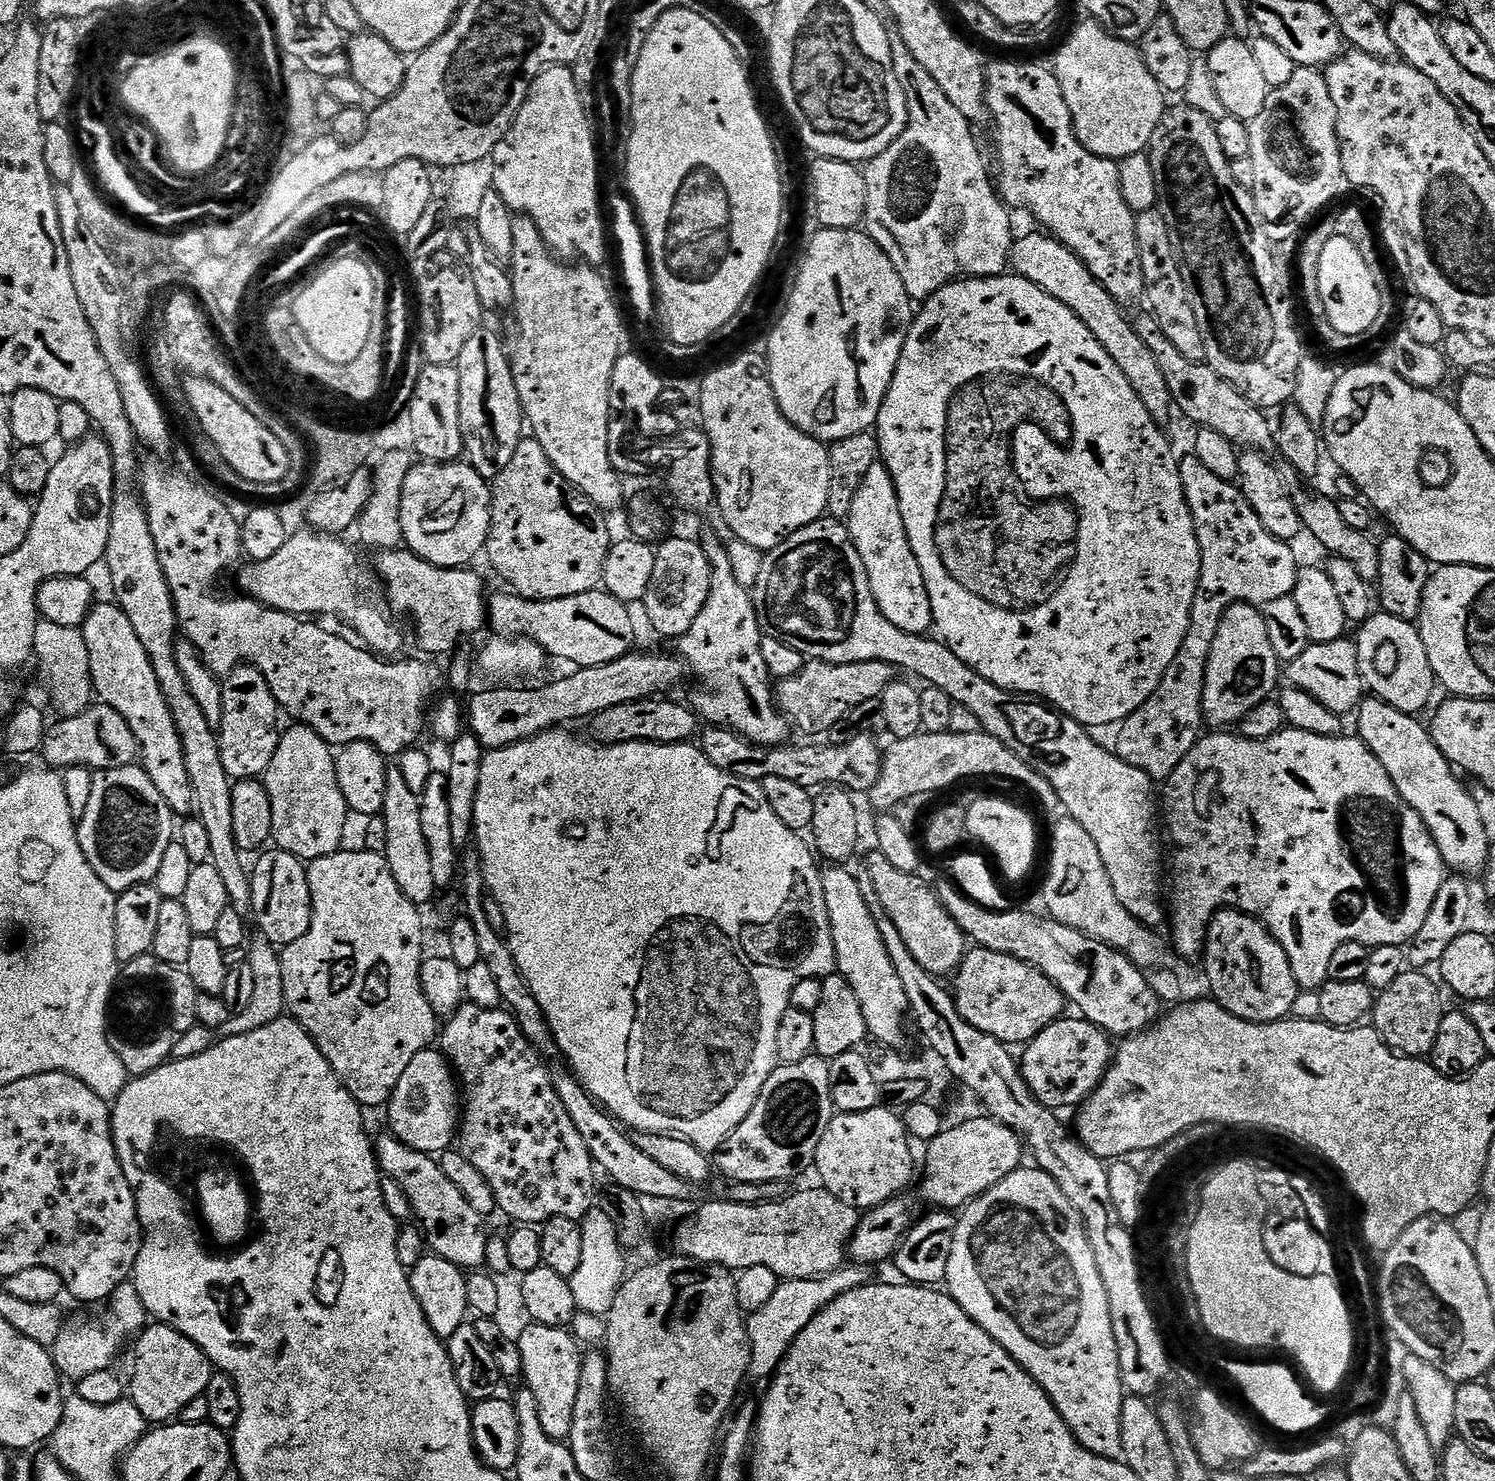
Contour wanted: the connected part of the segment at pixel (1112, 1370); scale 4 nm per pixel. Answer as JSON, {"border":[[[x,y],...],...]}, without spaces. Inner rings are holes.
{"border":[[[1021,1166],[964,1205],[956,1222],[954,1246],[950,1250],[950,1266],[946,1266],[944,1284],[948,1295],[962,1306],[962,1310],[966,1310],[966,1314],[970,1314],[972,1321],[982,1326],[982,1330],[997,1340],[1042,1386],[1083,1448],[1107,1460],[1123,1457],[1122,1406],[1126,1393],[1120,1377],[1118,1342],[1114,1336],[1106,1286],[1102,1282],[1088,1232],[1084,1229],[1084,1217],[1070,1206],[1066,1194],[1062,1194],[1058,1182],[1054,1182],[1050,1174],[1035,1166]],[[1002,1202],[1020,1202],[1026,1208],[1034,1208],[1042,1216],[1040,1220],[1052,1242],[1068,1258],[1080,1258],[1080,1272],[1092,1272],[1092,1278],[1098,1275],[1098,1294],[1102,1294],[1102,1298],[1098,1302],[1098,1330],[1094,1328],[1092,1332],[1096,1338],[1076,1338],[1066,1342],[1066,1346],[1056,1348],[1036,1346],[1040,1342],[1042,1320],[1040,1310],[1036,1316],[1036,1290],[1032,1286],[1036,1282],[1026,1280],[1028,1276],[1018,1272],[1012,1252],[992,1252],[994,1246],[988,1246],[986,1230],[988,1226],[992,1226],[992,1230],[1000,1228],[1000,1214],[996,1216],[992,1212],[1000,1212]]]}

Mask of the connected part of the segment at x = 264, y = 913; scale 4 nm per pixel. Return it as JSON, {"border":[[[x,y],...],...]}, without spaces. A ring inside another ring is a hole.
{"border":[[[279,850],[265,851],[256,865],[251,865],[253,912],[259,935],[277,946],[298,942],[312,925],[310,882],[305,861]]]}

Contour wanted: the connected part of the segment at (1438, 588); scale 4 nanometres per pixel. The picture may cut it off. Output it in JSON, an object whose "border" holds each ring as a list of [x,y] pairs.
{"border":[[[1445,564],[1431,573],[1418,627],[1437,681],[1443,687],[1445,684],[1453,697],[1464,698],[1464,566]]]}

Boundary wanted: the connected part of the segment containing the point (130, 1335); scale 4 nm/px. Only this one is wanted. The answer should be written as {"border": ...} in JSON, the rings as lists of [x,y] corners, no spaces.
{"border":[[[129,1282],[118,1286],[112,1291],[107,1301],[105,1310],[101,1316],[93,1320],[76,1320],[65,1323],[64,1328],[58,1334],[58,1342],[54,1342],[50,1349],[52,1361],[56,1363],[56,1371],[61,1377],[70,1378],[75,1382],[86,1378],[86,1374],[95,1374],[97,1370],[106,1370],[115,1365],[119,1358],[124,1343],[131,1341],[140,1335],[149,1323],[148,1312],[142,1306],[142,1298],[138,1298],[138,1290],[135,1283]]]}

